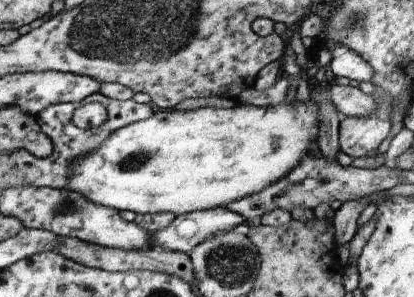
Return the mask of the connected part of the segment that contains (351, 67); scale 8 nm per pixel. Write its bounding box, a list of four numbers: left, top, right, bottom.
[325,50,372,84]

